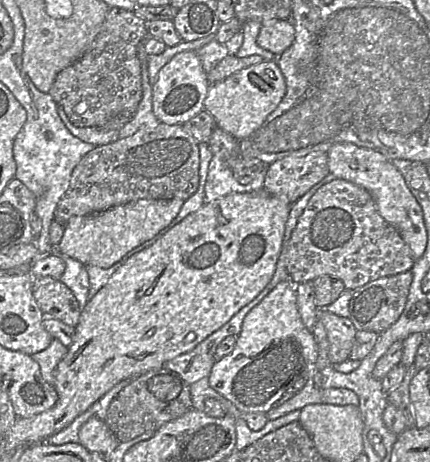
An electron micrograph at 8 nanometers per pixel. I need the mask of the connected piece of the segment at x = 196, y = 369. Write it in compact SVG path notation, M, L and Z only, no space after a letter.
M280 256L272 280L255 299L241 308L226 324L210 334L192 350L169 360L163 367L178 373L188 384L207 378L217 361L215 352L218 345L229 336L238 336L248 312L278 283L286 280L288 280L288 273L283 258Z

